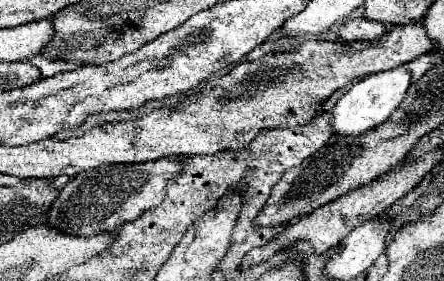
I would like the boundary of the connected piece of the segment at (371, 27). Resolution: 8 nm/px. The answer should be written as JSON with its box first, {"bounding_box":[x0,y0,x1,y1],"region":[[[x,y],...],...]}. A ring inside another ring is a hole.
{"bounding_box":[340,18,388,42],"region":[[[354,18],[348,20],[342,28],[340,28],[340,36],[346,42],[356,42],[356,40],[380,40],[384,36],[384,32],[388,32],[388,28],[380,22],[370,22],[366,18]]]}

